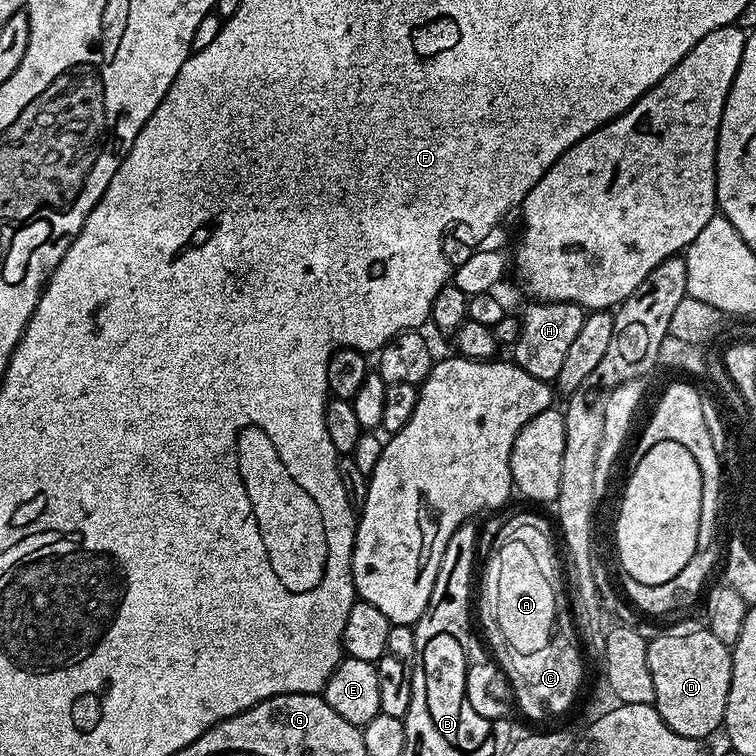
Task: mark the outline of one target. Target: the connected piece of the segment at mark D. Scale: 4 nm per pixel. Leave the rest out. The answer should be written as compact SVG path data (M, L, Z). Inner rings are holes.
M706 630L684 632L681 636L653 635L648 641L650 678L654 678L655 709L678 734L703 741L724 722L732 681L729 645L718 642Z

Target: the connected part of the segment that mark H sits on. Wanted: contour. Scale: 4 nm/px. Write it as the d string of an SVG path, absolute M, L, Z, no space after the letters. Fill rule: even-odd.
M532 302L525 312L520 316L520 337L516 344L511 345L511 359L519 368L526 370L526 374L534 374L534 378L555 382L558 378L558 370L562 370L562 362L566 362L566 354L578 330L582 330L586 312L578 304L554 304L551 302Z

